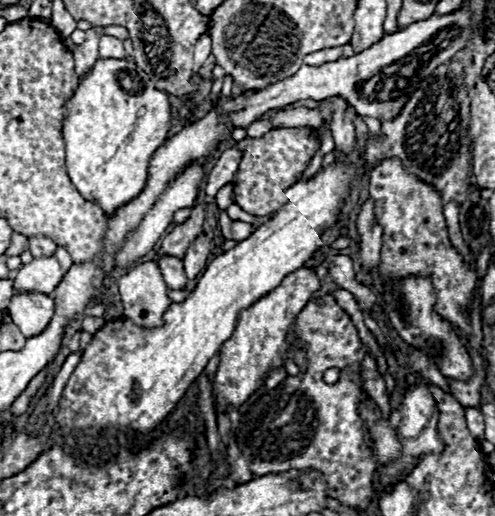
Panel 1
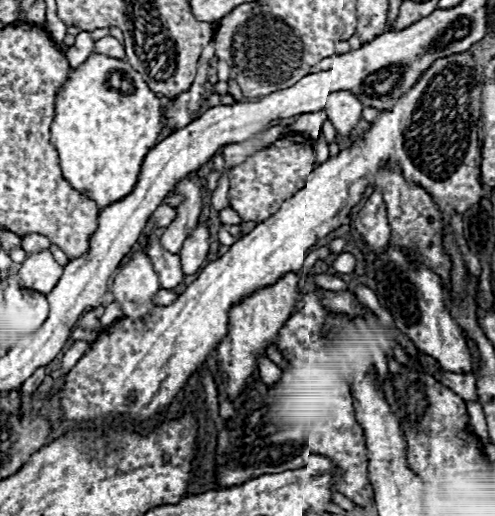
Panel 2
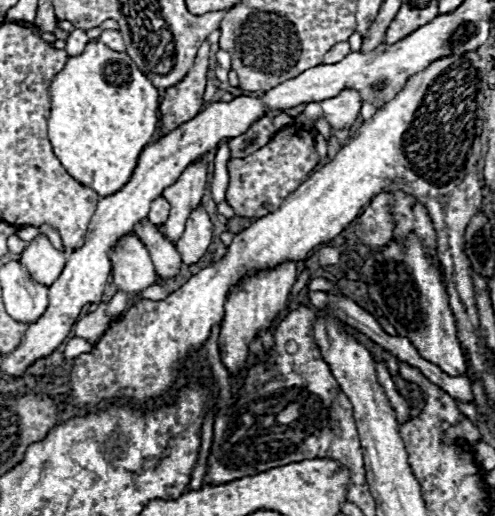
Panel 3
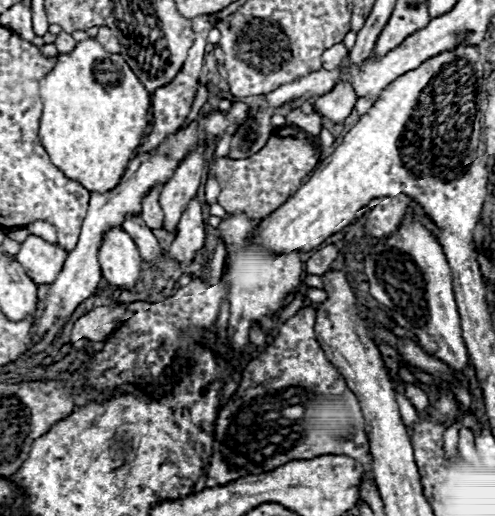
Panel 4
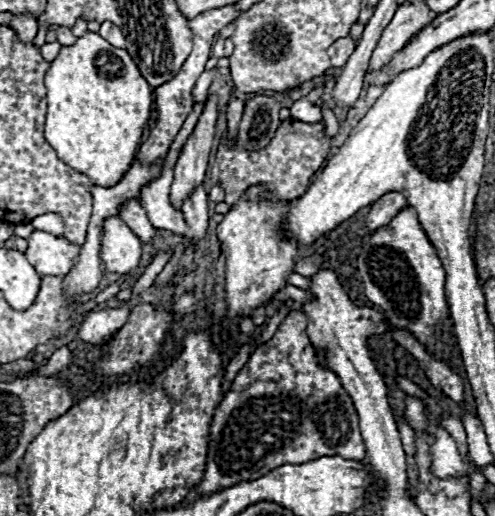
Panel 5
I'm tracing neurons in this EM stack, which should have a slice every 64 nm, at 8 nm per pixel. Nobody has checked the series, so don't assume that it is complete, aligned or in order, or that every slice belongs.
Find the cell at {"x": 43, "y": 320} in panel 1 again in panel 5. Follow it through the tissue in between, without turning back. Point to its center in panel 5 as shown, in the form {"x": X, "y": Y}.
{"x": 19, "y": 283}

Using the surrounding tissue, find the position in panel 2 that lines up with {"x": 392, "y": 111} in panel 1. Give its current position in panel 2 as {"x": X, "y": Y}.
{"x": 395, "y": 109}

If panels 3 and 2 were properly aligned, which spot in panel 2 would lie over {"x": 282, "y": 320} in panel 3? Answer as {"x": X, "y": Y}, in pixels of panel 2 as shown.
{"x": 282, "y": 326}

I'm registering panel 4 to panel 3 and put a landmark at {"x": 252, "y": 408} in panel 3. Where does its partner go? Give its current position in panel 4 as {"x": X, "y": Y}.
{"x": 258, "y": 405}

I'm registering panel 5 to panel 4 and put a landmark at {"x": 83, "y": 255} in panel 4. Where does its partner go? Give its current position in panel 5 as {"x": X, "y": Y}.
{"x": 89, "y": 252}

